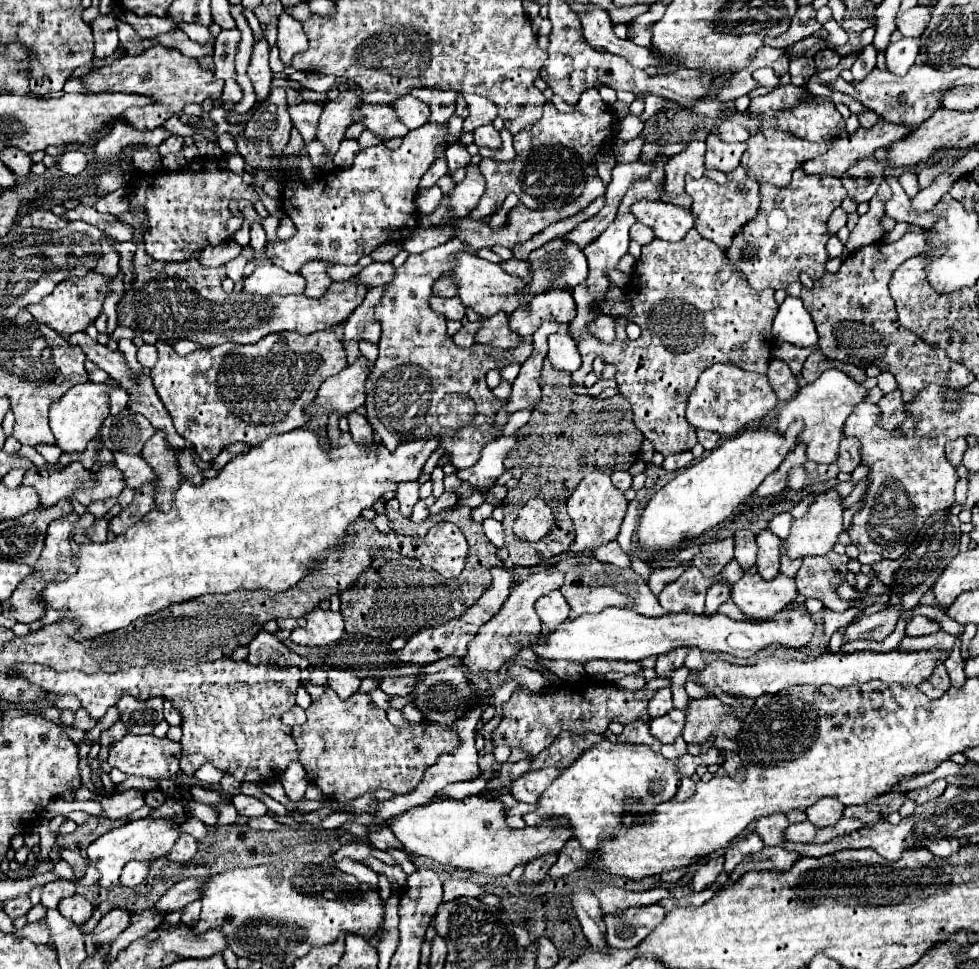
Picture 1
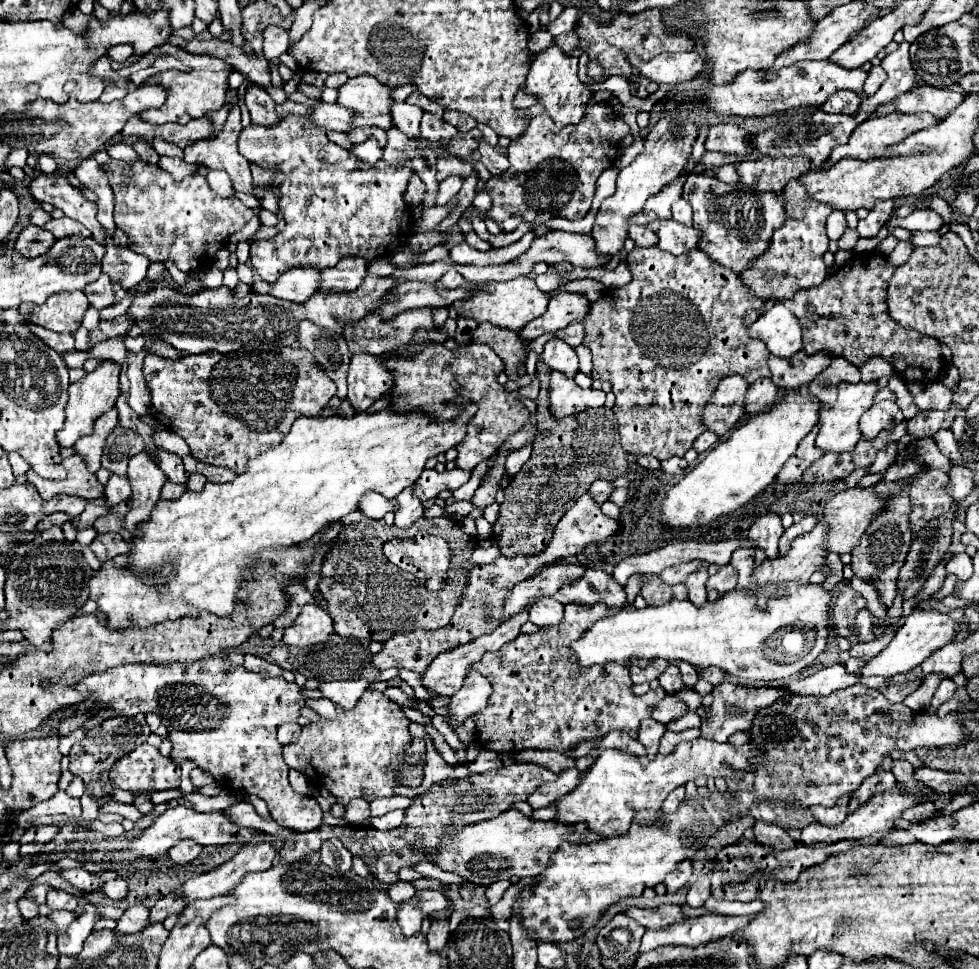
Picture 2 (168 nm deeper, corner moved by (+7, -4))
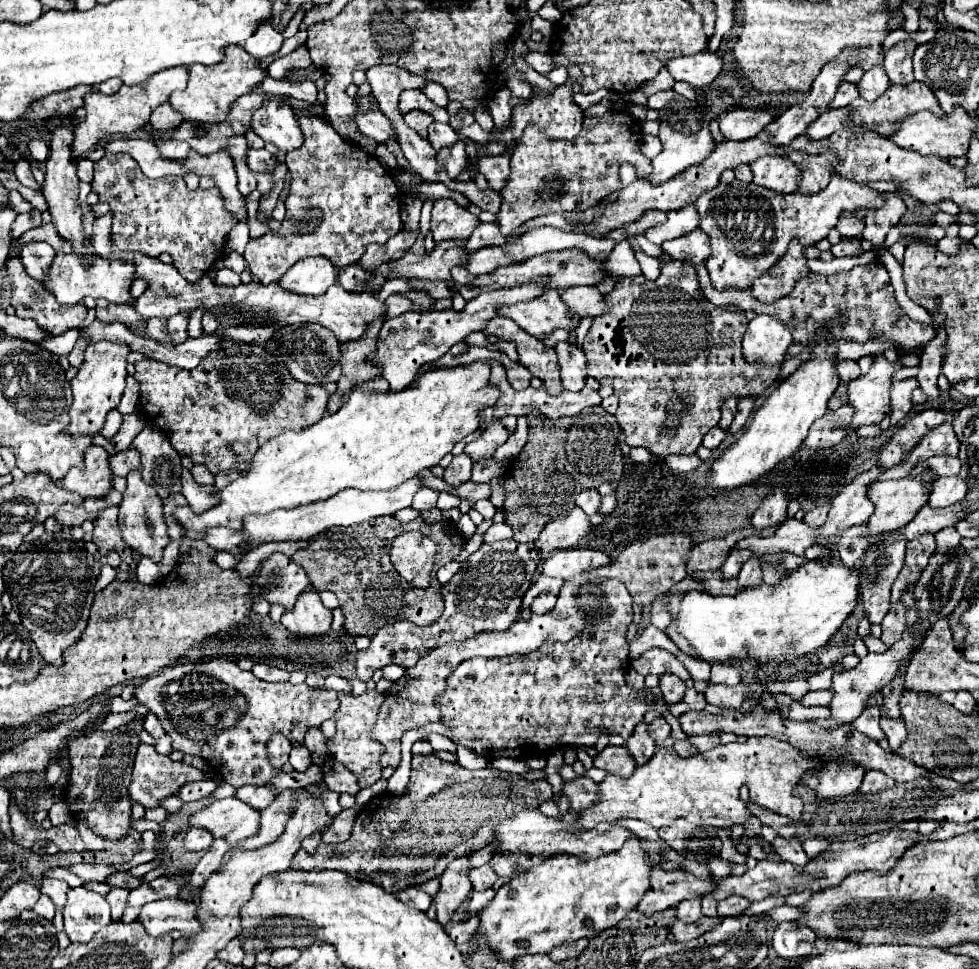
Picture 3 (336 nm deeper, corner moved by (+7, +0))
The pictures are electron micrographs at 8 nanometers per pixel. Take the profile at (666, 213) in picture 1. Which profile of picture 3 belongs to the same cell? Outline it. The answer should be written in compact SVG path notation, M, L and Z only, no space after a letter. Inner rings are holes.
M692 230L662 244L662 250L678 260L688 260L692 264L702 264L710 256L710 238L700 230Z

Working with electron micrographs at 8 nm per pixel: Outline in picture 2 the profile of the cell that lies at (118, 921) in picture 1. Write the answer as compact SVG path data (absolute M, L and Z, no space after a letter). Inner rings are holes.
M144 904L132 906L118 920L116 932L120 932L120 934L136 934L136 932L148 928L148 916L150 916L150 908L148 906L144 906Z

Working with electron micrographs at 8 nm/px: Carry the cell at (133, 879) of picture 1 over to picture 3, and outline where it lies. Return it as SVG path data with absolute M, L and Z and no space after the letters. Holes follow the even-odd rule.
M116 886L106 894L106 900L112 908L112 920L122 918L124 908L126 908L126 896L128 896L128 890L126 888L116 888Z

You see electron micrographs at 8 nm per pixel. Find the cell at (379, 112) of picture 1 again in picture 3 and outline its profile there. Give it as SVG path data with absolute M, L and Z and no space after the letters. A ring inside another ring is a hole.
M410 110L410 112L406 112L406 114L404 114L404 120L406 120L406 124L408 124L412 130L416 130L422 138L426 138L426 128L428 128L428 124L434 122L432 116L428 116L426 112L420 112L420 110Z

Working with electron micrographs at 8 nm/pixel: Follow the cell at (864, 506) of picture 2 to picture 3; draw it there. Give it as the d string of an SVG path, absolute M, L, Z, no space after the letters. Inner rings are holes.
M920 476L872 482L868 486L868 498L876 506L876 512L870 516L864 536L876 536L906 526L928 502L928 494L930 488L920 484Z

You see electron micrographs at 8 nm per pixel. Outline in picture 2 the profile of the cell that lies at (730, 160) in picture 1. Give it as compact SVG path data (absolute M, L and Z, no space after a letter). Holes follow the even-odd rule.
M736 124L710 126L708 138L706 138L706 150L746 156L752 152L752 148L748 148L748 144L744 144L744 136L750 136L750 132Z

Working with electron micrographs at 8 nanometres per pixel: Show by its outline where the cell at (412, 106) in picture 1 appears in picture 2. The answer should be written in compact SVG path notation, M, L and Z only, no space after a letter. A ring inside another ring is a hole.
M424 114L422 116L422 124L420 124L420 130L422 130L422 138L424 140L430 140L430 142L442 142L442 144L448 144L450 138L454 138L458 134L458 130L450 124L446 124L444 120L438 120L436 116L432 114Z

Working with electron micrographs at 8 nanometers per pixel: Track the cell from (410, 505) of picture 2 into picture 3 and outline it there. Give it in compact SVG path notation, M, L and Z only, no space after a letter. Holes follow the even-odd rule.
M420 488L412 500L412 506L414 510L422 512L422 510L430 510L436 506L436 498L438 498L438 492L436 490L430 490L430 488Z

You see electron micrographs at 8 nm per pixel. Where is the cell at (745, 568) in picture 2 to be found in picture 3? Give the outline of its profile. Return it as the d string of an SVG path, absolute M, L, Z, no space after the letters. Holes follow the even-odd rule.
M752 556L742 564L742 570L738 574L738 586L746 588L748 584L760 584L760 580L762 580L762 566L760 566L760 560Z

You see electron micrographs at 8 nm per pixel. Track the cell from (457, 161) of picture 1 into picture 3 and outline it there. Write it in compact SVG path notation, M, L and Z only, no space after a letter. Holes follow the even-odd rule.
M450 198L434 200L432 208L432 234L434 240L466 240L474 228L478 226L478 216L468 212L466 208L458 206Z

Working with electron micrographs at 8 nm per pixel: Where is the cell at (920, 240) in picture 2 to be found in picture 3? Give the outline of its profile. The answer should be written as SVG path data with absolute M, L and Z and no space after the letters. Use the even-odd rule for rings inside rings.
M946 234L942 240L938 240L936 246L938 246L938 250L944 252L944 254L956 254L956 252L958 252L958 246L960 246L960 238Z

